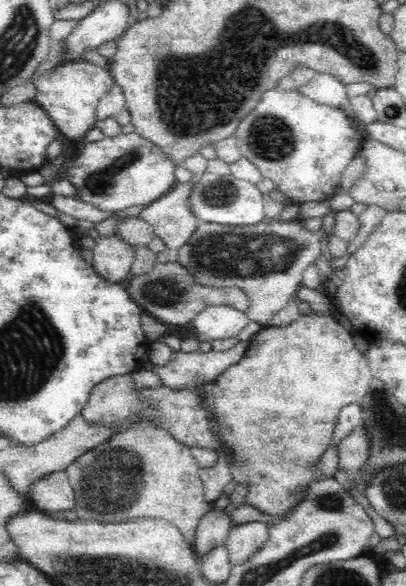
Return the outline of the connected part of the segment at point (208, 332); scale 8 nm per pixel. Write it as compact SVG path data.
M219 302L218 305L203 306L192 319L195 334L213 339L230 339L249 322L246 310L238 309L229 302Z

